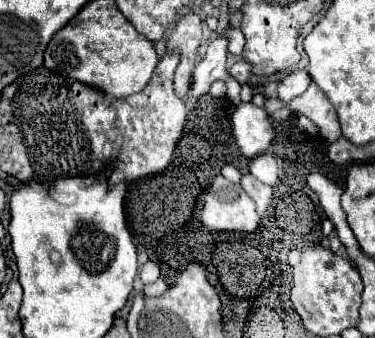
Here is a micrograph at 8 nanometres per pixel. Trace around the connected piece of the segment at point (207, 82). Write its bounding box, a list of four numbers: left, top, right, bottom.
[187,35,241,106]

